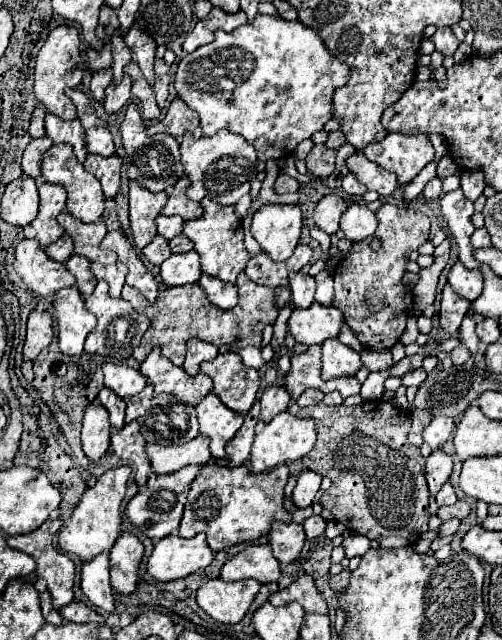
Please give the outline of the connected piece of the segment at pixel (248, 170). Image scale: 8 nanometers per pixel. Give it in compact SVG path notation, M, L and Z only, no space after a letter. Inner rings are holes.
M226 129L218 131L212 137L200 137L200 139L194 139L192 133L184 133L180 143L180 153L182 153L184 173L192 181L186 191L188 199L192 201L210 197L220 205L234 205L242 195L250 191L250 183L256 179L258 173L256 171L258 159L252 143Z

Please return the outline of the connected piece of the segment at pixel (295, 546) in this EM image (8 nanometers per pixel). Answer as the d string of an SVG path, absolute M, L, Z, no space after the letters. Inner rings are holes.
M272 521L270 527L270 547L274 551L274 557L280 563L290 563L298 557L304 545L304 529L300 523L282 523L282 521Z

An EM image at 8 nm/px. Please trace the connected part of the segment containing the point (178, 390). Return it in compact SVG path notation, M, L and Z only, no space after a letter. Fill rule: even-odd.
M158 349L148 353L140 365L140 373L154 385L154 393L170 393L186 405L198 405L200 399L212 391L212 379L208 375L198 373L190 377L182 367L164 359Z

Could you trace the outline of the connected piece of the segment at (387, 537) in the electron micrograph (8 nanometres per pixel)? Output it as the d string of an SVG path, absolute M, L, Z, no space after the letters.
M364 401L358 407L346 407L336 405L328 407L324 403L318 403L314 407L300 409L300 417L312 417L316 421L316 433L318 441L314 449L308 453L308 457L302 457L302 467L312 469L320 475L328 475L332 479L332 487L326 491L326 495L320 497L320 505L332 511L334 519L340 521L346 529L366 535L368 539L378 539L380 547L388 549L400 549L414 545L416 539L428 531L428 487L424 479L424 457L420 455L420 449L410 445L406 435L410 431L410 413L400 413L394 409L392 413L384 409L386 403L382 401Z

